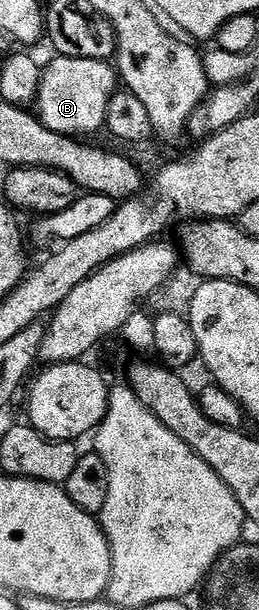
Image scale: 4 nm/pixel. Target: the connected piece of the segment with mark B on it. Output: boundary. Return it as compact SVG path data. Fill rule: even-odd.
M57 55L49 65L42 68L40 87L37 91L35 109L38 120L44 123L49 130L61 133L65 136L86 137L105 127L106 111L111 100L113 89L105 83L104 62L96 59L86 59L79 56Z

